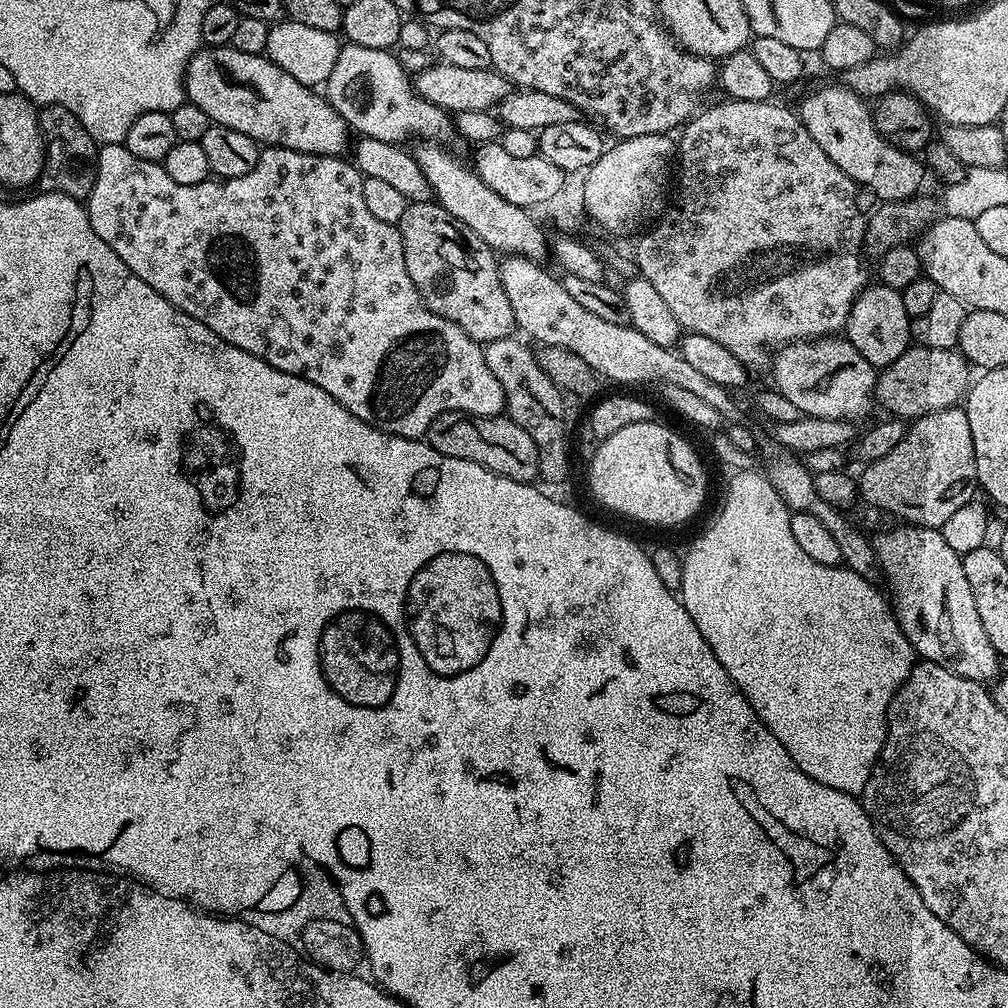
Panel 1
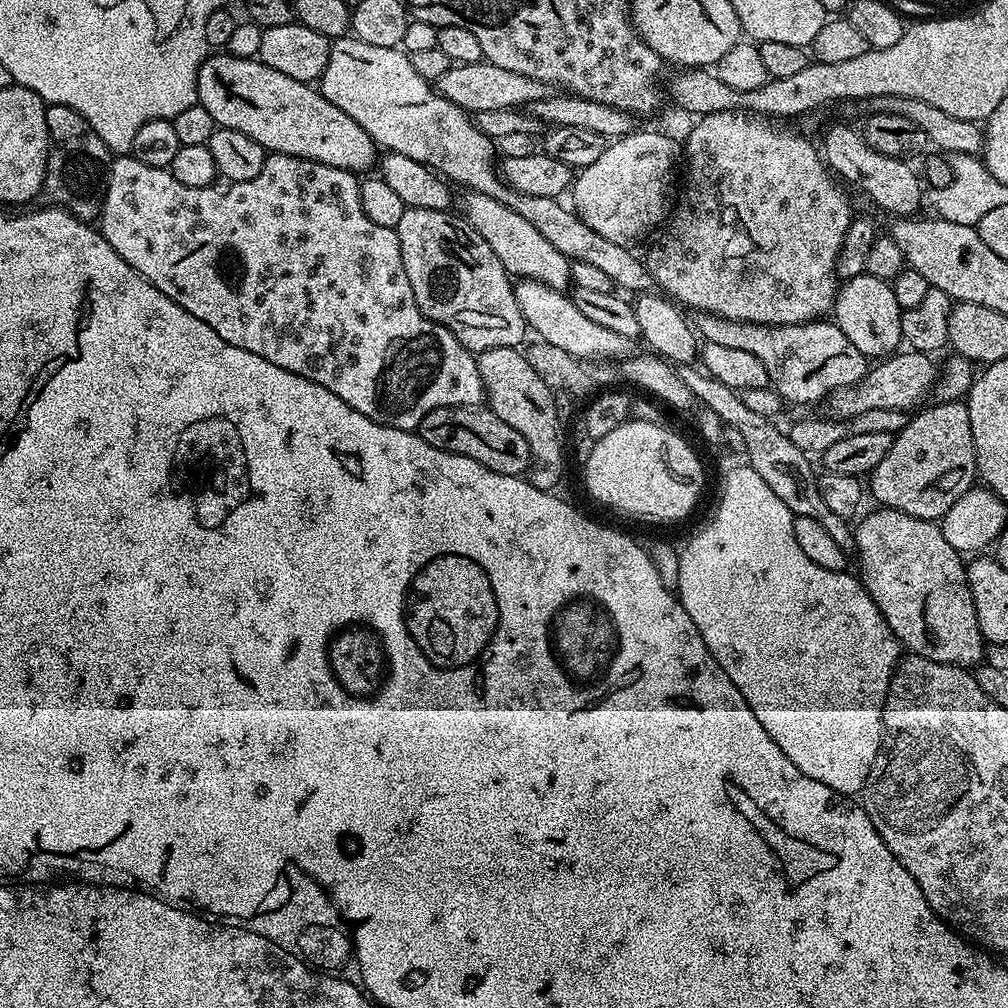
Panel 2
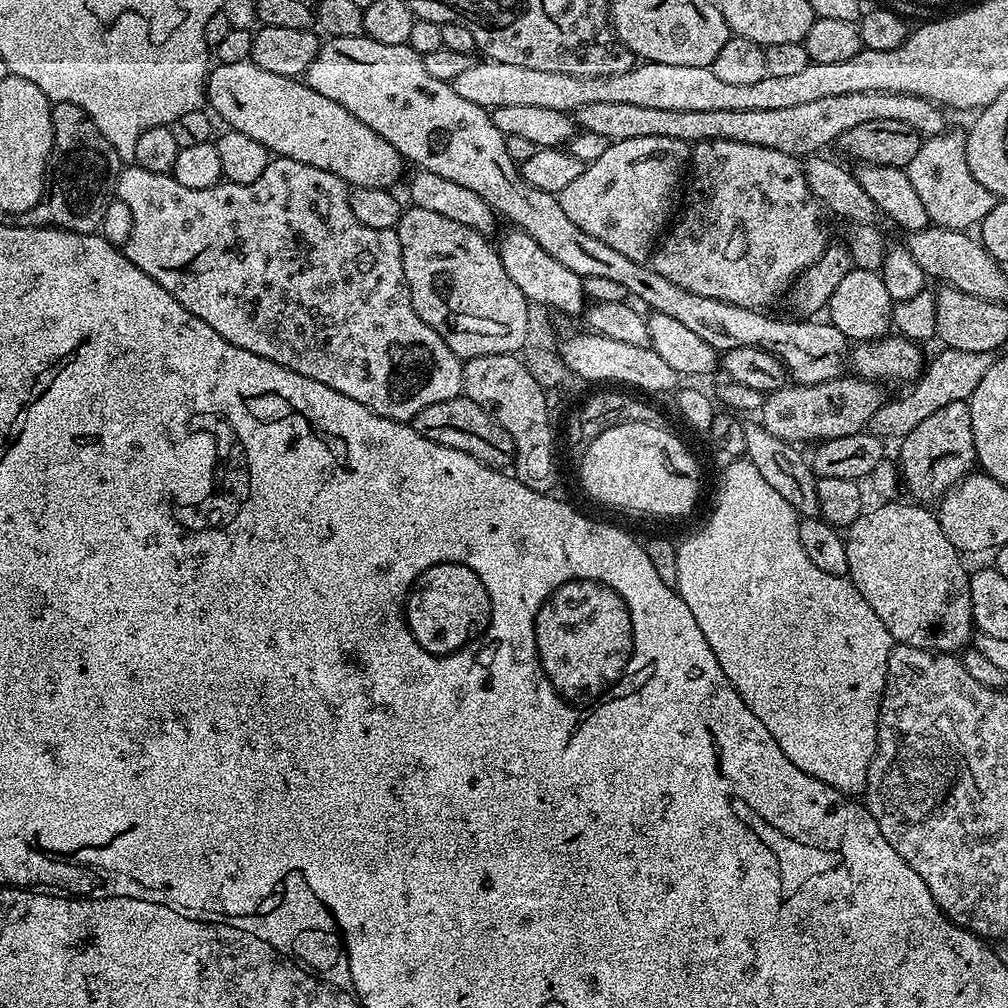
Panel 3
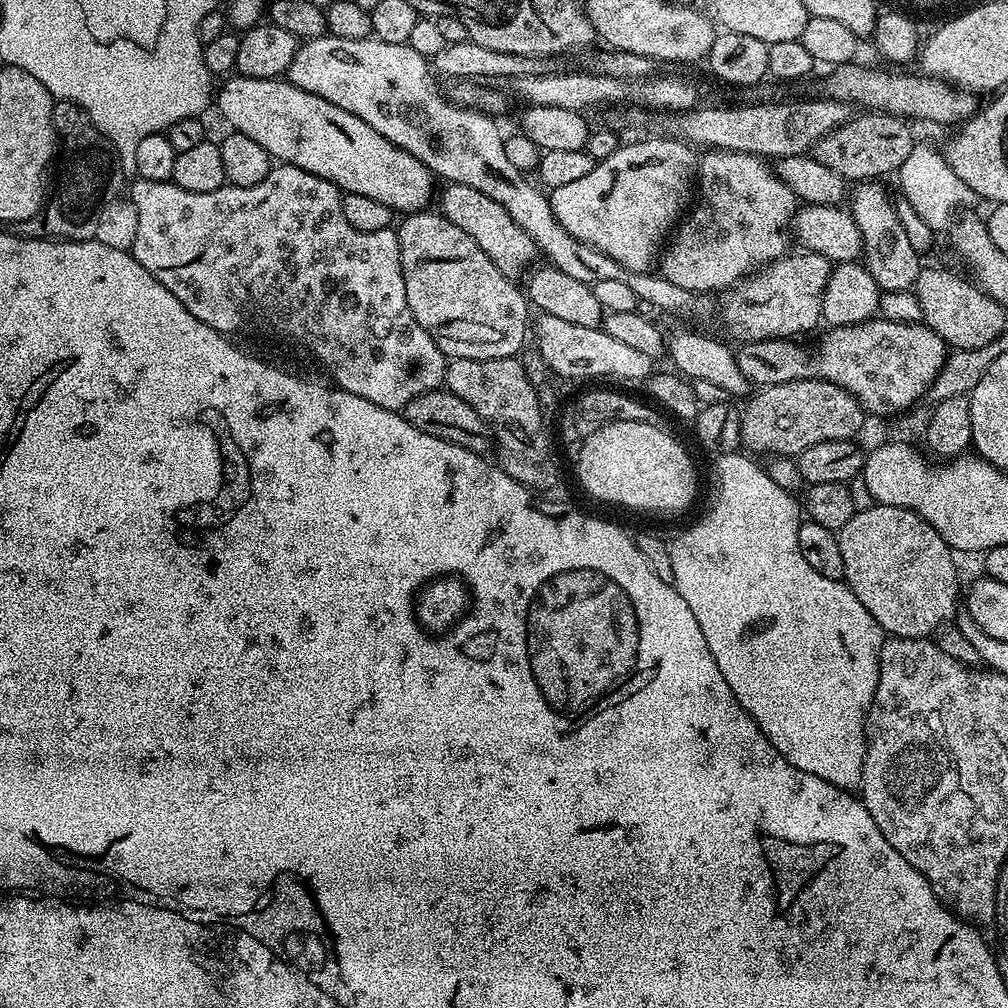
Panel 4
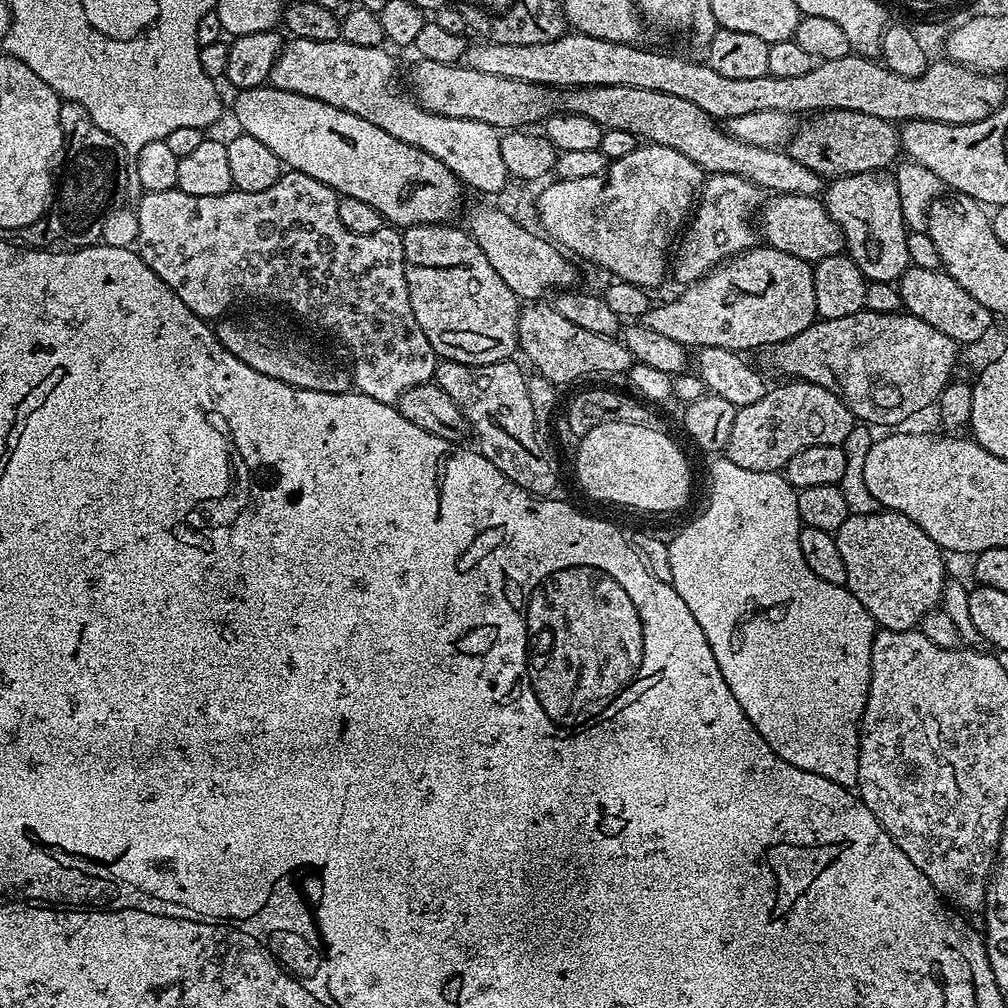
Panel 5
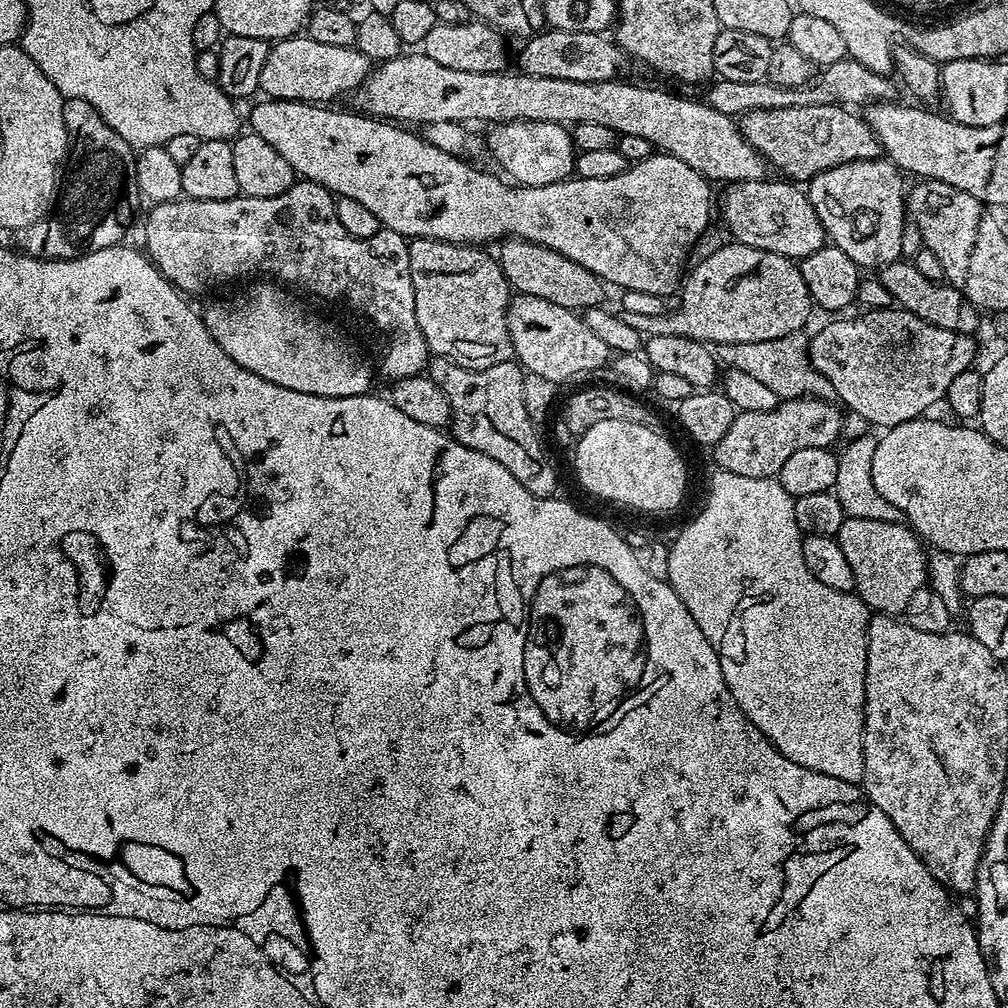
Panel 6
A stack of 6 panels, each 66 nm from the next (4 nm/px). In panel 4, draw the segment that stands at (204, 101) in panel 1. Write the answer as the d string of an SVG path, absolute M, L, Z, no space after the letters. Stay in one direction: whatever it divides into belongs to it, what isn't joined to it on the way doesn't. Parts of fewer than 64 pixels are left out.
M236 74L228 79L218 88L221 114L232 123L231 127L235 131L246 134L246 138L254 138L254 142L258 142L262 150L271 154L273 161L293 164L318 178L326 178L336 185L341 193L353 192L363 194L366 198L375 198L378 202L390 206L396 214L419 212L427 209L431 200L433 203L434 177L431 170L422 162L418 162L414 154L394 146L394 142L382 138L378 130L366 126L362 118L334 106L334 102L326 102L326 98L318 98L318 94L298 90L298 86L291 84L287 78L263 80Z

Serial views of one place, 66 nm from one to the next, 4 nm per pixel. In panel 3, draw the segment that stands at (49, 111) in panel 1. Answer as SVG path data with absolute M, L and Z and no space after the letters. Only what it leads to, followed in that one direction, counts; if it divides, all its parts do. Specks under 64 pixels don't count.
M55 101L52 106L52 154L50 157L50 175L46 180L46 204L48 200L48 216L57 228L65 228L71 232L97 231L96 226L103 222L108 212L108 203L113 203L116 195L116 179L120 176L122 162L116 156L114 146L102 138L102 130L94 126L94 122L82 110L82 106L74 106L74 102Z

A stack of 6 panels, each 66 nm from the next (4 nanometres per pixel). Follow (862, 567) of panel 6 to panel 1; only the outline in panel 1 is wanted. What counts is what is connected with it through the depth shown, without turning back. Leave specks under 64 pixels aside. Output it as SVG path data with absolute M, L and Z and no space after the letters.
M901 523L880 537L875 537L876 563L879 564L883 579L888 579L887 591L890 603L900 623L902 634L910 642L913 653L921 661L937 664L967 680L992 682L1001 675L1000 653L990 646L982 618L978 618L978 606L974 606L974 590L966 582L966 570L961 553L950 550L943 531L939 528L918 528L915 524Z

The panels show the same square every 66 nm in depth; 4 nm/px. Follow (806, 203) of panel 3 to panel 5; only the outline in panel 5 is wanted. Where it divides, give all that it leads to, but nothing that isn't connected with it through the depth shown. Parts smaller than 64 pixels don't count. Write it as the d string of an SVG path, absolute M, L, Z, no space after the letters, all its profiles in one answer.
M711 173L700 190L694 215L679 237L678 247L670 264L671 275L676 275L681 280L681 285L687 286L700 280L711 268L718 267L731 256L747 252L758 240L754 217L761 204L761 189L751 180L738 174Z

